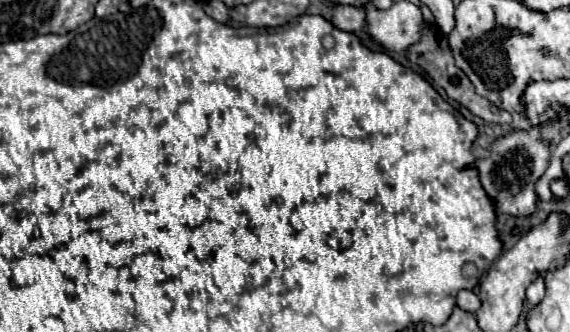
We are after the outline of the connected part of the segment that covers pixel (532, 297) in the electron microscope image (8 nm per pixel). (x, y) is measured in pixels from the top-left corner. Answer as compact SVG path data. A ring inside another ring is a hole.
M537 278L529 288L527 288L527 302L531 306L537 306L545 296L545 284L543 284L543 278Z

